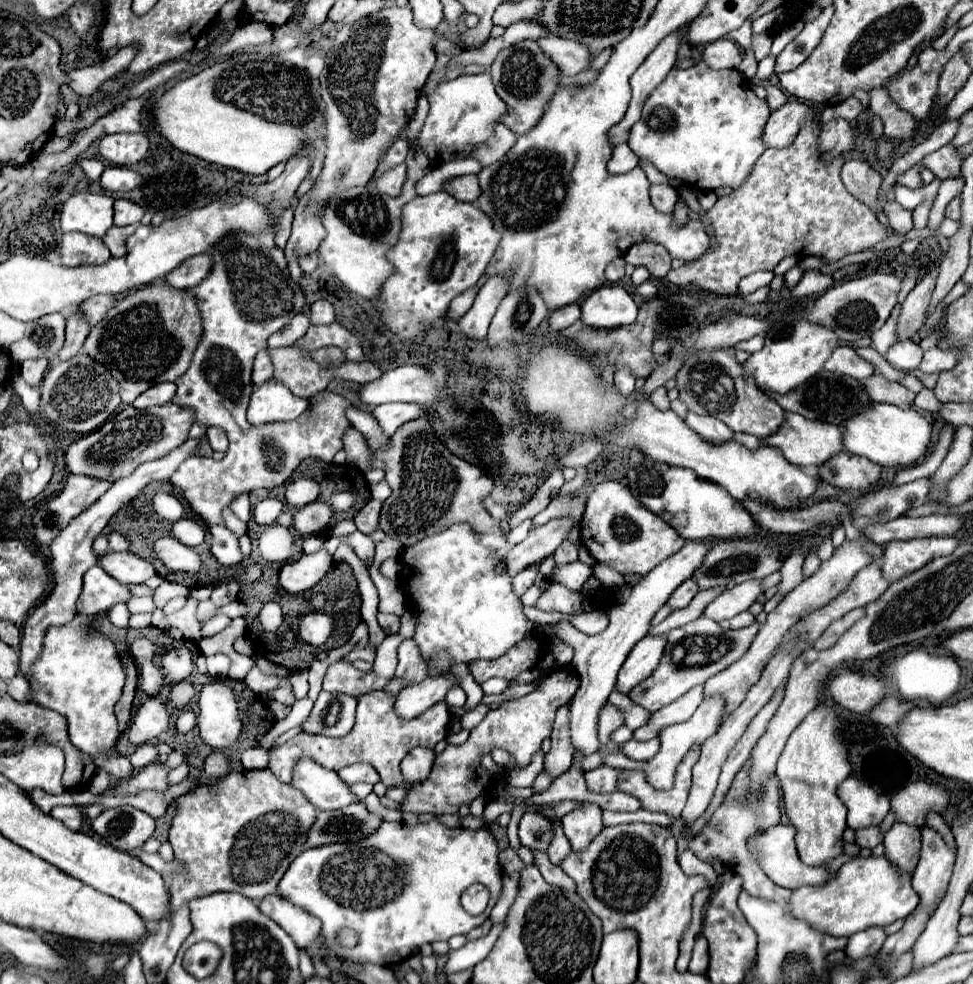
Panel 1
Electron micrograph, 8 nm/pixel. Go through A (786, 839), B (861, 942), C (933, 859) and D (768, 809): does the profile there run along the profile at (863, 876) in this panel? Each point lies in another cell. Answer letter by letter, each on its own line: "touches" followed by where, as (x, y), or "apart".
A: touches (814, 885)
B: touches (866, 928)
C: touches (915, 890)
D: touches (789, 900)

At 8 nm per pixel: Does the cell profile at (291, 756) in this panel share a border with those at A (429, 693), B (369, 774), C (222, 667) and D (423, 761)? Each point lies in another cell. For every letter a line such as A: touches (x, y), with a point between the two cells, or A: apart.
A: touches (417, 715)
B: touches (363, 762)
C: apart
D: touches (405, 755)

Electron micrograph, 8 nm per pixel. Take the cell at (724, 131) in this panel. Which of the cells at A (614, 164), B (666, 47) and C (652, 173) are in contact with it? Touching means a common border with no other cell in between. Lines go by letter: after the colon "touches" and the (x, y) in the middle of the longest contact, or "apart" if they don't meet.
A: touches (633, 151)
B: touches (644, 102)
C: touches (655, 167)

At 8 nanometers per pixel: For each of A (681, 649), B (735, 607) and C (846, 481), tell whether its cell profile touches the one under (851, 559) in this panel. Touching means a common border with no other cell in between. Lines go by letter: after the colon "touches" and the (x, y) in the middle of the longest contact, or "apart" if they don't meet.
A: touches (735, 661)
B: apart
C: apart

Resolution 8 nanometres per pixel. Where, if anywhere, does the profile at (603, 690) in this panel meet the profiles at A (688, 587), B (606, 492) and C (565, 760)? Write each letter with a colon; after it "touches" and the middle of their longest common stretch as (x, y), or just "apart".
A: touches (678, 587)
B: touches (664, 558)
C: touches (568, 730)

